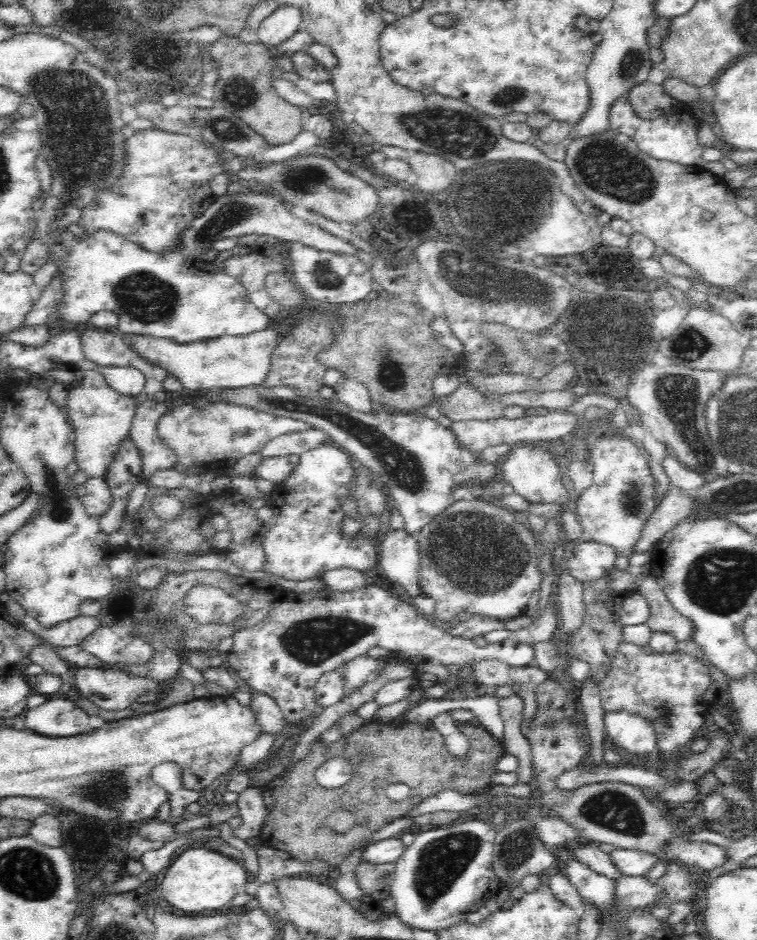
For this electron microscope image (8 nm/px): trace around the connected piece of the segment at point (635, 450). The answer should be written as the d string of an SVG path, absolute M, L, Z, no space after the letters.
M605 434L597 438L591 447L591 461L593 462L593 481L590 488L582 494L573 497L571 505L583 528L582 541L592 541L614 549L618 556L628 556L636 553L635 546L645 529L646 521L653 516L659 500L656 495L655 481L648 467L648 457L639 443L629 436L617 437L614 434Z

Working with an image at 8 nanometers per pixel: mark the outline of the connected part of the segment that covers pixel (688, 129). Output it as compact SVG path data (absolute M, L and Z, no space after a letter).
M622 95L619 99L610 113L610 131L632 139L642 152L656 160L675 162L684 166L705 166L701 157L704 147L698 143L696 135L699 121L690 111L676 111L654 120L646 120L636 114L627 95Z

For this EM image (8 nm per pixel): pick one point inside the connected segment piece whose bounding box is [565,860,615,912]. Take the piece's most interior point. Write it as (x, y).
(592, 887)

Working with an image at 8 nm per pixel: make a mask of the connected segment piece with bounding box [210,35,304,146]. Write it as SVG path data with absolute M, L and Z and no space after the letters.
M222 35L211 44L210 56L220 64L217 68L219 79L215 84L214 100L262 135L266 144L278 146L294 142L294 138L304 130L300 116L304 109L286 102L270 87L272 69L276 66L272 50L260 42L244 44L236 40L236 37Z

